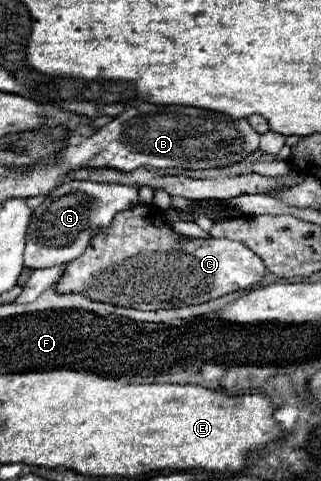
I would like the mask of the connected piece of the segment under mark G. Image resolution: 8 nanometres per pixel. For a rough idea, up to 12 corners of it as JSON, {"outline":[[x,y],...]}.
{"outline":[[66,180],[34,210],[24,266],[76,260],[136,186]]}

